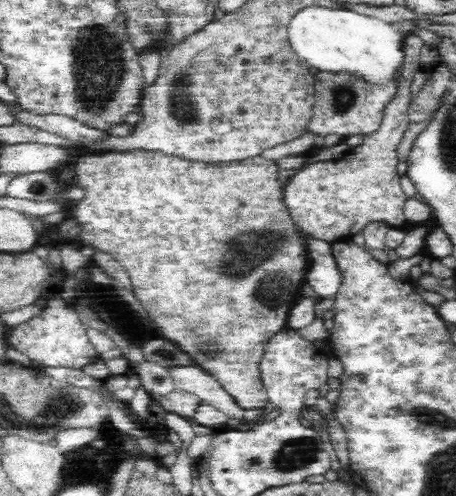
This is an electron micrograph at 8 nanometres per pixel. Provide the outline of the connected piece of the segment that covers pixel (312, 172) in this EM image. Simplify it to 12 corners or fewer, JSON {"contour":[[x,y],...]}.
{"contour":[[404,41],[406,78],[382,126],[341,158],[290,177],[309,238],[334,244],[369,222],[401,228],[396,146],[424,41]]}

